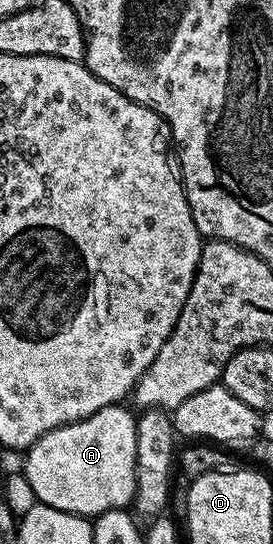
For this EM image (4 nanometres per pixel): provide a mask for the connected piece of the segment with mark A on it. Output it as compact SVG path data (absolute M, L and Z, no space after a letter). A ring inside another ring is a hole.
M123 404L106 406L79 422L58 426L41 436L41 440L37 440L25 451L24 458L27 459L23 462L21 473L34 492L36 503L84 516L98 516L110 510L122 510L134 503L137 488L136 415L130 414L125 407Z

